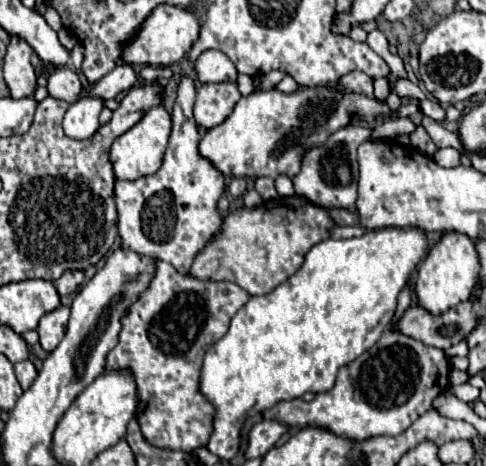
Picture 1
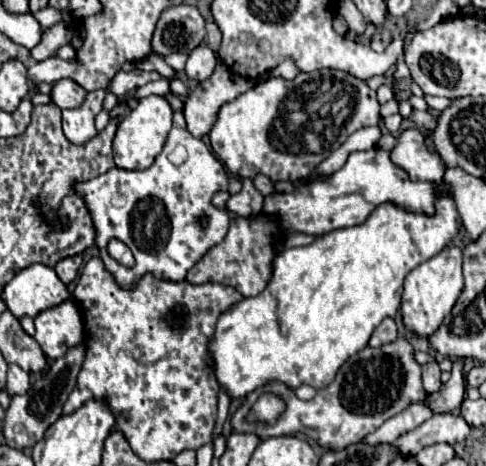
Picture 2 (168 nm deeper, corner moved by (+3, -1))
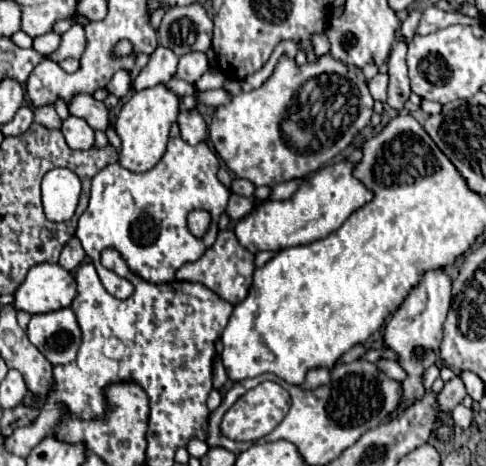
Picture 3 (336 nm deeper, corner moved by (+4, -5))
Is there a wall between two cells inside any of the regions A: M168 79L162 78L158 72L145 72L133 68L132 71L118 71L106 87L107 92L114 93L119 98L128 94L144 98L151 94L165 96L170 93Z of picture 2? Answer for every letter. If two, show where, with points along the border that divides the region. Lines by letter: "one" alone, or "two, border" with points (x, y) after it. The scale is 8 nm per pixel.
A: two, border (161, 78), (150, 80), (138, 86), (131, 93)

